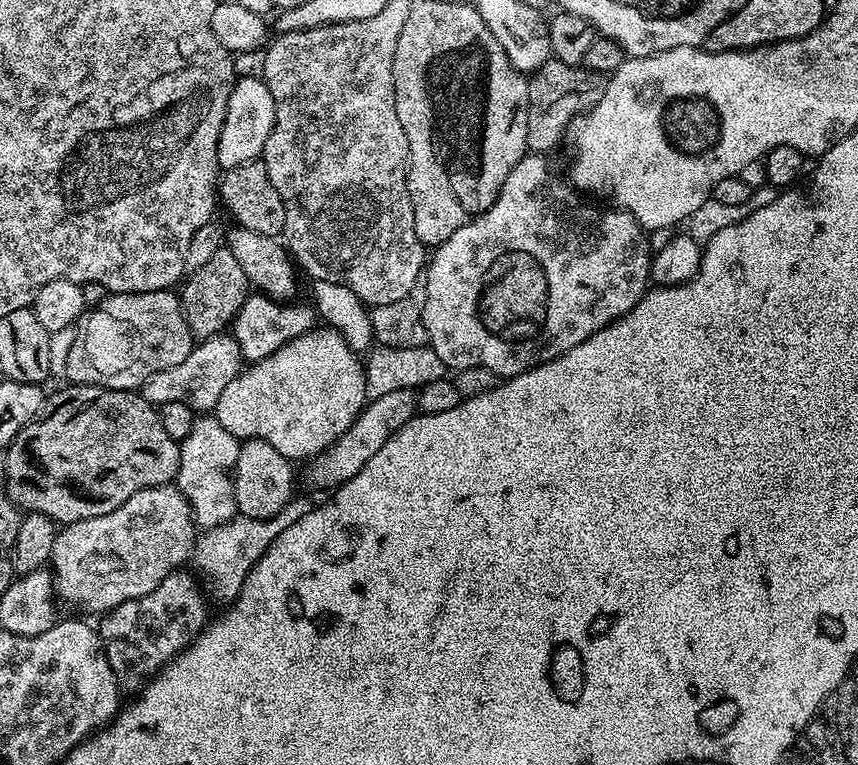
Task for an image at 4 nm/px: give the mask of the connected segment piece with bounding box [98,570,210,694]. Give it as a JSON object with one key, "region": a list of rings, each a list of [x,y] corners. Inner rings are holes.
{"region":[[[186,571],[170,573],[150,594],[124,602],[103,614],[102,622],[98,624],[100,641],[104,643],[104,653],[110,662],[110,670],[114,670],[116,683],[125,693],[139,693],[160,669],[184,651],[203,628],[208,627],[209,597],[201,581],[192,580],[193,573]]]}

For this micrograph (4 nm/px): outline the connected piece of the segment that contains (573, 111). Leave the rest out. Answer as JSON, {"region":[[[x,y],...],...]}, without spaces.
{"region":[[[555,58],[543,64],[539,70],[531,73],[528,80],[528,133],[526,142],[528,143],[528,152],[548,152],[551,148],[556,148],[560,144],[560,139],[565,139],[573,120],[590,108],[595,108],[597,102],[602,98],[604,93],[605,77],[599,71],[591,72],[588,66],[579,64],[567,64]]]}

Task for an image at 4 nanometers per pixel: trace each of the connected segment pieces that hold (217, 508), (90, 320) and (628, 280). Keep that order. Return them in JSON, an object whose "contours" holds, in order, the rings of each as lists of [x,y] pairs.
{"contours":[[[[202,414],[179,445],[179,470],[174,484],[187,498],[195,523],[207,530],[232,520],[237,515],[233,474],[236,471],[240,441],[221,426],[215,415]]],[[[163,288],[153,292],[113,292],[101,304],[89,307],[76,321],[76,337],[67,355],[62,371],[68,375],[68,384],[89,384],[99,388],[136,390],[158,370],[178,366],[194,347],[194,337],[184,317],[180,297],[175,291]]],[[[525,163],[519,168],[510,170],[506,182],[501,186],[495,202],[480,216],[476,216],[462,230],[454,230],[446,242],[435,245],[433,254],[426,264],[428,281],[426,282],[426,298],[424,306],[424,324],[428,335],[428,344],[437,352],[437,356],[448,370],[459,370],[470,366],[482,366],[490,370],[498,378],[517,376],[526,370],[536,368],[539,364],[550,362],[566,350],[574,350],[590,334],[602,330],[607,324],[621,320],[626,313],[642,299],[650,287],[650,273],[652,270],[653,250],[649,247],[649,237],[645,229],[629,212],[611,210],[599,212],[588,204],[583,204],[581,193],[573,188],[563,175],[551,172],[544,164]]]]}

